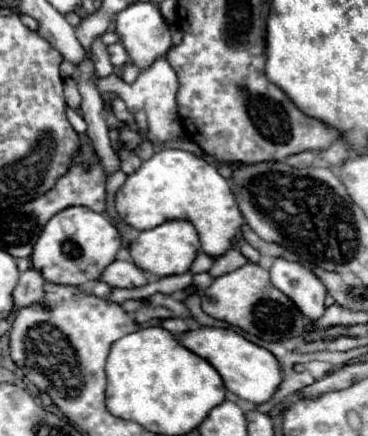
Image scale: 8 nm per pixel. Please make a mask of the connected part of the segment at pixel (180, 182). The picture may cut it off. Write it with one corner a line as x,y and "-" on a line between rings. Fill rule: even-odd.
160,149
142,167
126,177
126,183
116,193
116,211
130,227
144,231
162,225
164,221
190,221
200,235
200,249
212,259
234,249
234,239
242,237
244,217
234,201
228,181
204,159
180,151

